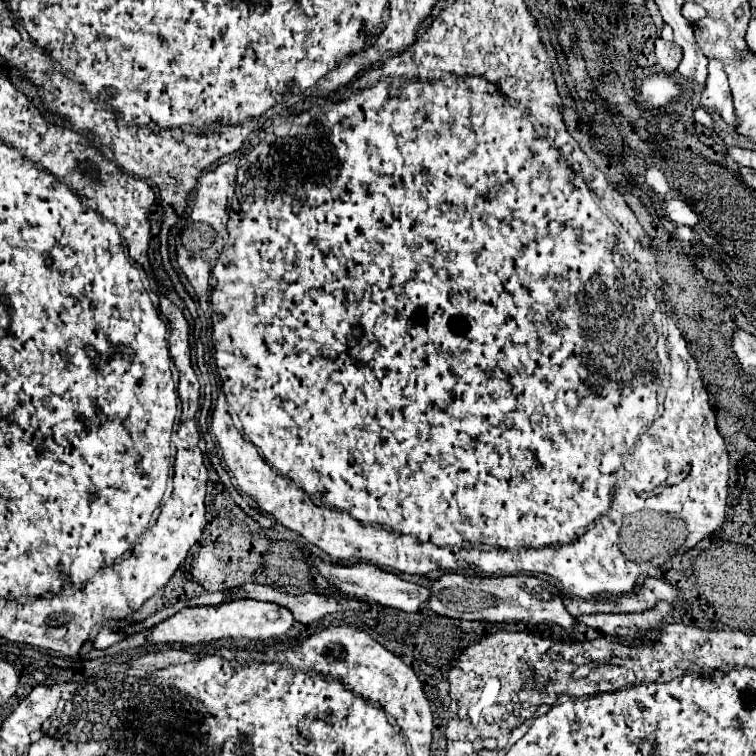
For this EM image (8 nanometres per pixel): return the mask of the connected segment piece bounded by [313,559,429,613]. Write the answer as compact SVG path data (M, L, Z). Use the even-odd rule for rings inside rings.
M313 559L315 569L329 581L329 585L333 585L339 593L347 593L347 595L355 595L359 599L367 599L371 603L379 603L383 607L393 607L393 609L401 609L407 613L417 613L429 599L429 589L415 585L415 583L407 583L403 579L399 579L393 573L381 571L379 567L371 565L371 563L355 563L355 565L331 565L325 563L321 559Z

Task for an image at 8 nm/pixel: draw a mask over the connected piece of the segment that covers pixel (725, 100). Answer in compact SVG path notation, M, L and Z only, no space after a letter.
M709 59L707 69L709 69L709 77L707 77L707 83L705 83L705 91L701 93L701 105L709 111L717 111L729 125L735 127L733 101L723 65L715 59Z

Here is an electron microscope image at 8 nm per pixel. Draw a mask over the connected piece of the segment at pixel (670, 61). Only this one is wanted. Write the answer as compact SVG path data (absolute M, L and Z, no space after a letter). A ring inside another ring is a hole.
M661 37L655 41L655 55L659 65L663 67L665 73L673 73L677 69L677 65L681 63L683 51L679 45L675 45L673 41L663 41Z

